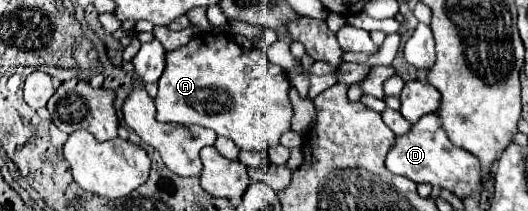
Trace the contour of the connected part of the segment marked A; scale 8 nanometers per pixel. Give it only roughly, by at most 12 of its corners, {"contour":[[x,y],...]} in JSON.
{"contour":[[198,34],[166,52],[156,120],[240,150],[290,130],[286,72]]}

